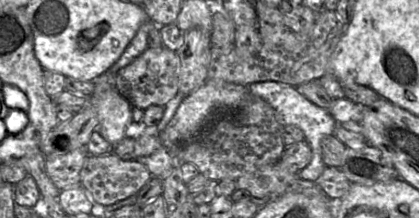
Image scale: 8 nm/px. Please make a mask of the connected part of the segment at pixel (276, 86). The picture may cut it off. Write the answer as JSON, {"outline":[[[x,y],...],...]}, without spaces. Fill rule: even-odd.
{"outline":[[[264,81],[251,83],[247,87],[252,95],[264,99],[271,105],[277,114],[278,121],[283,126],[295,125],[303,131],[305,140],[312,150],[312,159],[311,162],[298,173],[298,177],[303,180],[316,182],[326,167],[322,160],[321,142],[326,136],[333,135],[336,127],[336,121],[332,115],[328,110],[315,105],[301,95],[295,86],[286,83]]]}

